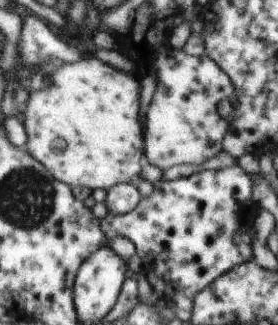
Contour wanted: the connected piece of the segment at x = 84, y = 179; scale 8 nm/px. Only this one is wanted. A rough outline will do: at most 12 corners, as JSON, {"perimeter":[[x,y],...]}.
{"perimeter":[[97,56],[29,90],[25,148],[57,180],[143,197],[139,74]]}

